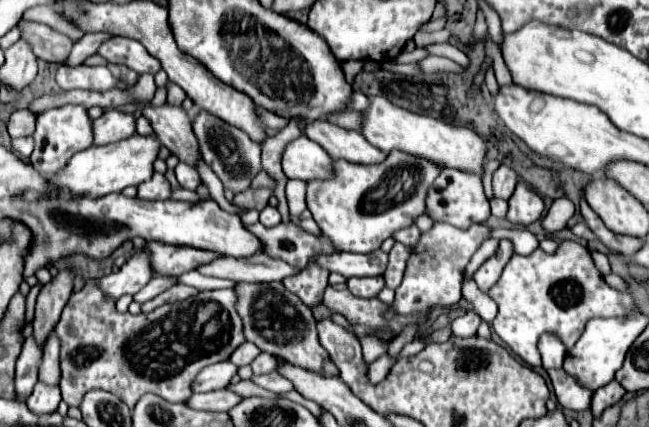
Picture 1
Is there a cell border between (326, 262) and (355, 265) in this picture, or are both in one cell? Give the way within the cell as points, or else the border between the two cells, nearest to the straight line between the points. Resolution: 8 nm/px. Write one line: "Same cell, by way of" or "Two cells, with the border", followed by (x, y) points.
Same cell, by way of (341, 265)

